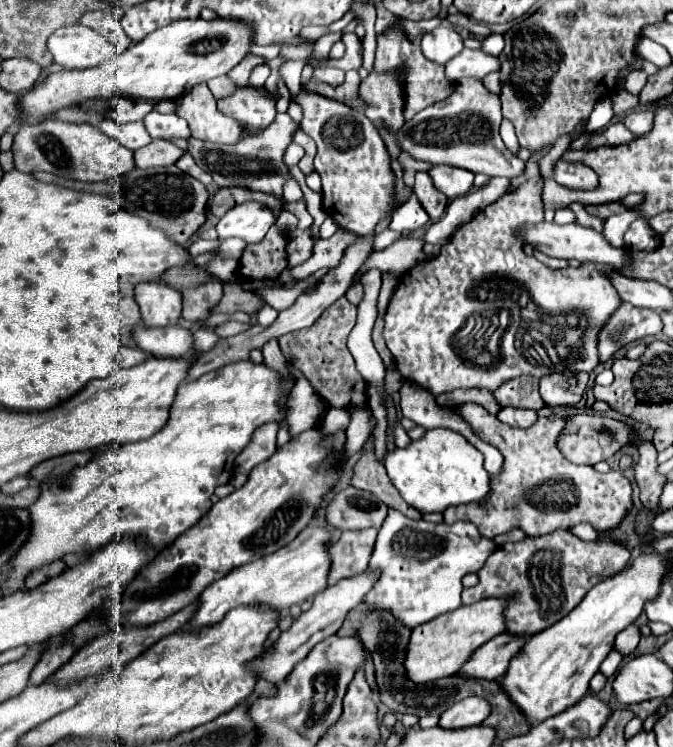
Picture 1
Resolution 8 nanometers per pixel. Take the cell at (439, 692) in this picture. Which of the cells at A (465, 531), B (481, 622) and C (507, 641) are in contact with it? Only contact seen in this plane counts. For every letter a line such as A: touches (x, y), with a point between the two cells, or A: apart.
A: touches (388, 614)
B: touches (410, 679)
C: touches (474, 679)

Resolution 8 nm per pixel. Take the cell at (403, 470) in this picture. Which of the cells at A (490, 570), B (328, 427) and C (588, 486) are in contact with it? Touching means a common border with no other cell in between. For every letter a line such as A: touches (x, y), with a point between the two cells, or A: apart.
A: apart
B: apart
C: touches (487, 494)

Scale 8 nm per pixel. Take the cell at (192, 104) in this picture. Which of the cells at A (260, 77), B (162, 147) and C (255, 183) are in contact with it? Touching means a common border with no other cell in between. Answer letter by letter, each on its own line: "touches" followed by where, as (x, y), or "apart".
A: apart
B: apart
C: touches (216, 142)

